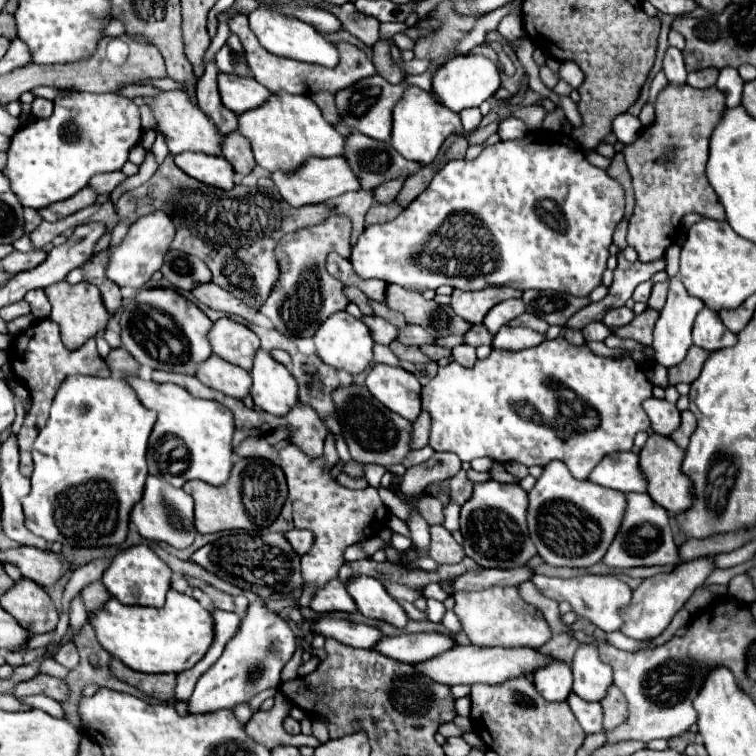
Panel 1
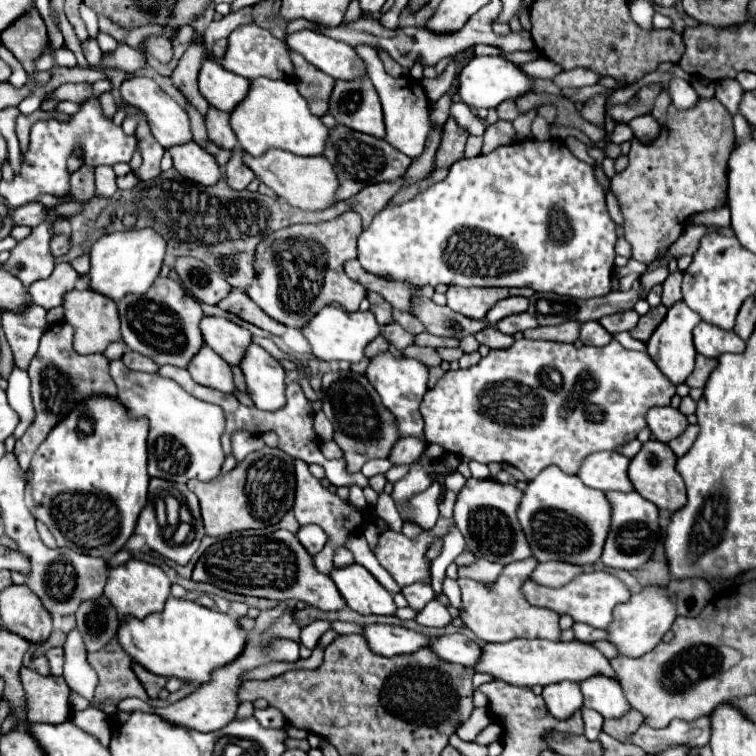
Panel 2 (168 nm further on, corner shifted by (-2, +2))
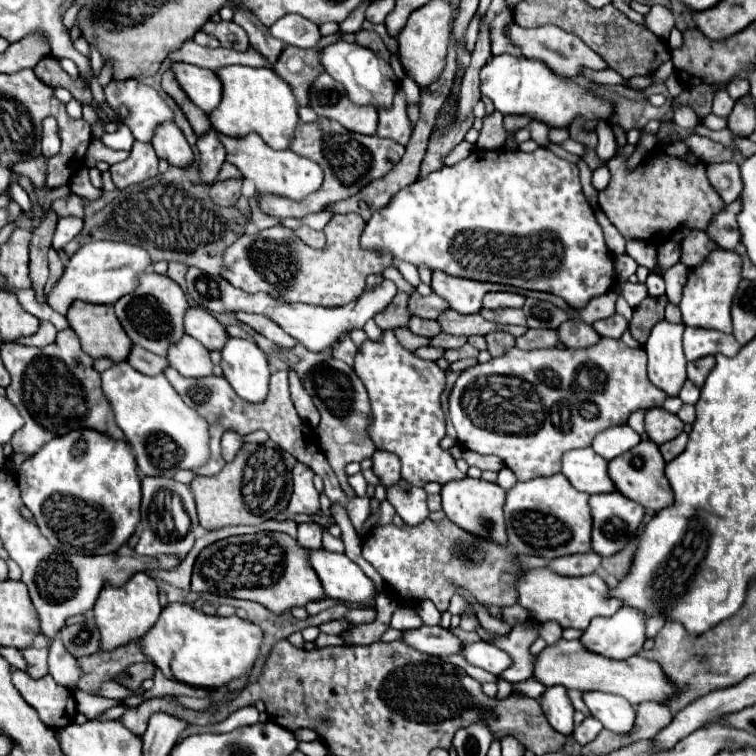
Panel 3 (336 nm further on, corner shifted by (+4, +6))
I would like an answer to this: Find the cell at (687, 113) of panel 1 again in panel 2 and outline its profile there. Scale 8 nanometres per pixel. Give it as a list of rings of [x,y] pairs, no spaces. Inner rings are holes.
[[[698,99],[692,109],[676,109],[672,103],[662,121],[662,131],[652,143],[642,143],[632,139],[632,149],[628,153],[628,167],[610,179],[610,187],[618,197],[624,215],[624,237],[632,245],[632,257],[640,263],[652,263],[660,251],[666,251],[676,237],[684,231],[690,215],[700,211],[712,211],[726,205],[726,163],[734,147],[732,115],[724,105],[712,99]]]

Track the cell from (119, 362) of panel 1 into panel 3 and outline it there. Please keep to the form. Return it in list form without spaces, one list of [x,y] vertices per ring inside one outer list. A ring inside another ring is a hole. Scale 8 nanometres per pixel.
[[[138,345],[132,347],[132,353],[128,357],[128,363],[136,371],[140,371],[144,375],[152,375],[152,377],[164,373],[164,369],[168,367],[168,359],[166,357],[158,357],[158,355],[154,355],[154,353],[138,347]]]

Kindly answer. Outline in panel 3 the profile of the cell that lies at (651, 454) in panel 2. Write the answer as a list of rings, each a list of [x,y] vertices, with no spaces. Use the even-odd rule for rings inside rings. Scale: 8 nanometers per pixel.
[[[640,441],[636,447],[632,447],[624,455],[608,463],[608,475],[614,481],[614,487],[618,493],[622,493],[624,497],[630,497],[632,501],[638,501],[646,509],[660,511],[664,507],[670,507],[674,501],[672,487],[664,475],[664,465],[666,463],[660,455],[658,445],[654,445],[654,441]]]

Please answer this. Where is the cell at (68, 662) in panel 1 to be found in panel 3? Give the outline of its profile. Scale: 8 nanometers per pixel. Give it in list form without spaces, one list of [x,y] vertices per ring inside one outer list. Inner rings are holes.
[[[26,647],[26,649],[20,649],[26,663],[28,663],[28,669],[26,673],[30,673],[30,677],[34,679],[40,679],[48,673],[48,649],[38,649],[38,647]]]

